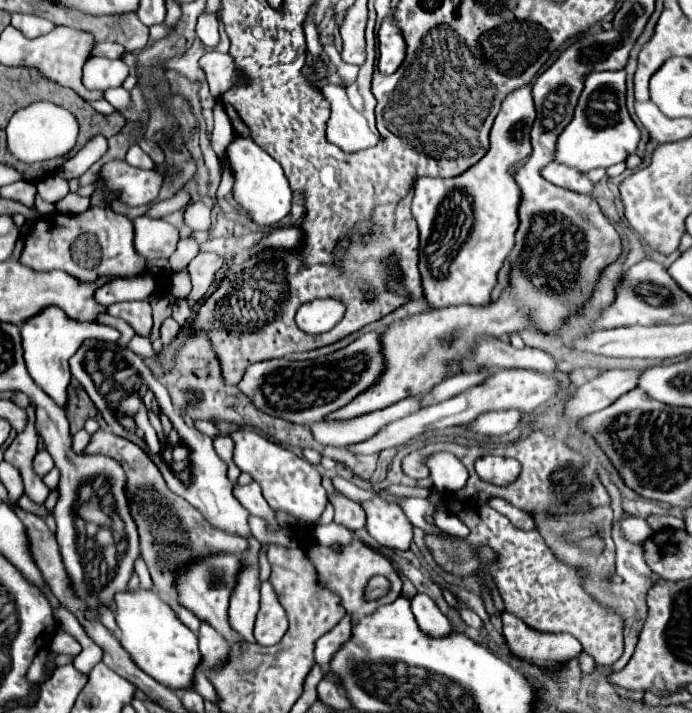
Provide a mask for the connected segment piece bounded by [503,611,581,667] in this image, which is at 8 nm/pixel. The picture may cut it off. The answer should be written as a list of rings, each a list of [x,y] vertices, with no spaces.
[[[503,613],[503,635],[515,655],[539,667],[555,667],[581,653],[581,645],[569,633],[539,633],[511,613]]]

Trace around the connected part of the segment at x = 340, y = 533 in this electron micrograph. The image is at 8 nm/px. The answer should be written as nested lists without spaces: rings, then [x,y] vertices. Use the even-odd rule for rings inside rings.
[[[334,522],[315,527],[312,531],[312,535],[318,543],[327,546],[333,543],[347,545],[351,542],[353,537],[352,532],[350,532],[347,528]]]

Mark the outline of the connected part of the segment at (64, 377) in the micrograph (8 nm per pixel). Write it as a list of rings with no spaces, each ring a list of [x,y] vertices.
[[[51,305],[51,309],[43,309],[43,313],[23,321],[21,339],[23,339],[25,363],[27,363],[29,375],[57,405],[63,407],[67,401],[67,385],[71,379],[69,359],[75,355],[79,345],[83,345],[83,341],[87,339],[115,343],[119,339],[119,331],[115,327],[109,327],[97,321],[71,321],[71,317],[63,313],[63,309]]]

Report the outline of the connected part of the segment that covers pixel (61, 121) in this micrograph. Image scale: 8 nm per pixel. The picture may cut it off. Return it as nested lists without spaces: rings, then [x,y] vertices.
[[[31,103],[25,109],[19,109],[9,125],[7,125],[7,149],[11,155],[23,163],[37,163],[55,159],[61,155],[67,155],[77,141],[79,135],[79,123],[75,121],[75,115],[55,103]]]

